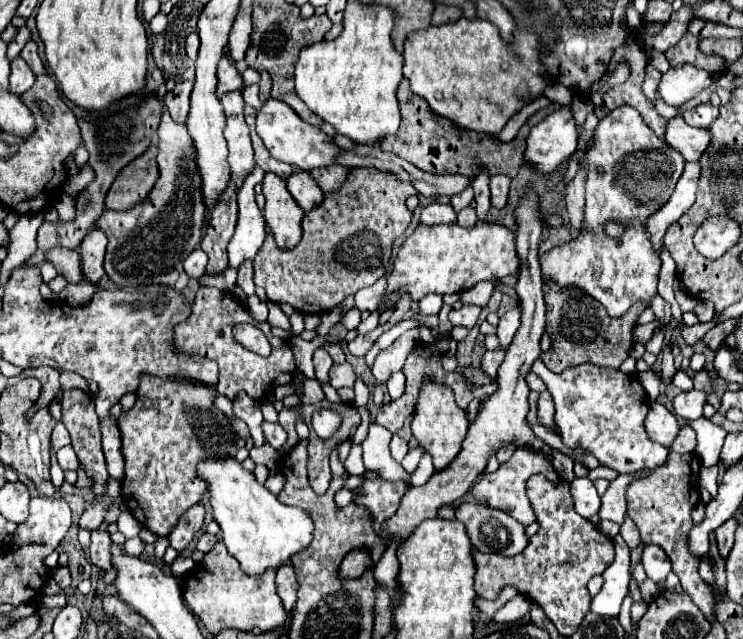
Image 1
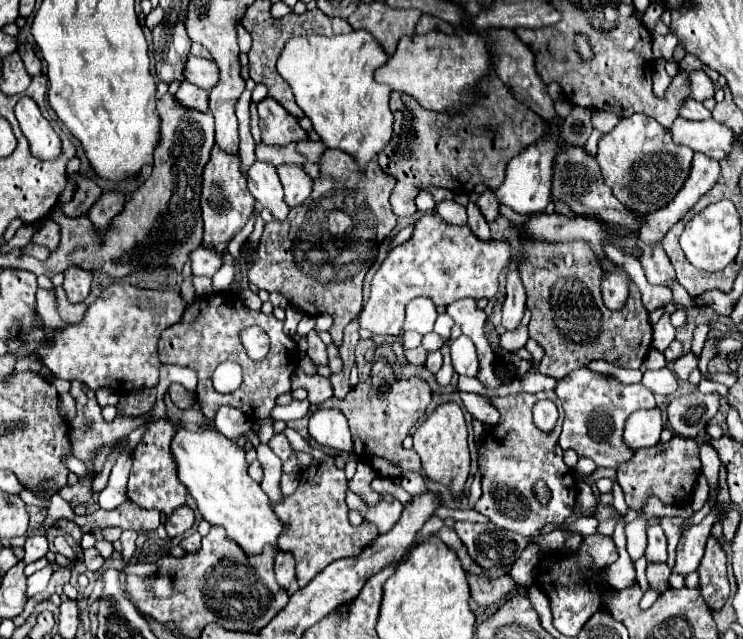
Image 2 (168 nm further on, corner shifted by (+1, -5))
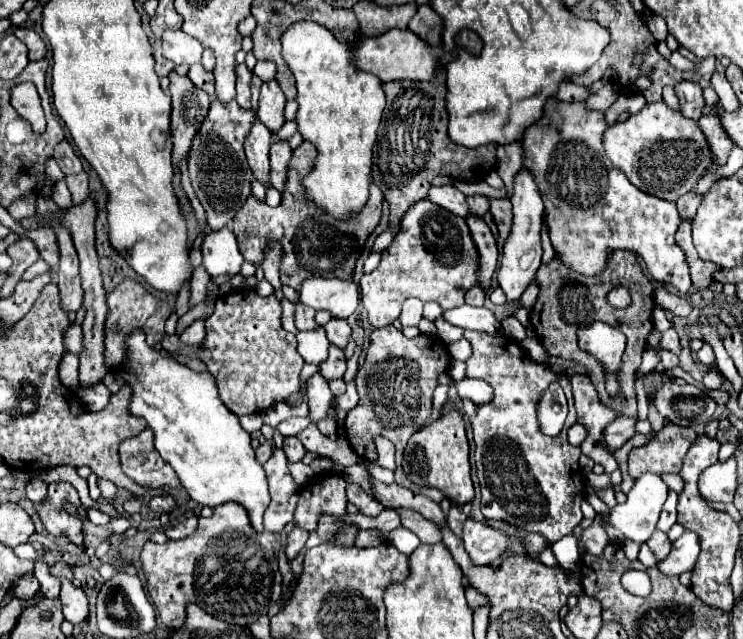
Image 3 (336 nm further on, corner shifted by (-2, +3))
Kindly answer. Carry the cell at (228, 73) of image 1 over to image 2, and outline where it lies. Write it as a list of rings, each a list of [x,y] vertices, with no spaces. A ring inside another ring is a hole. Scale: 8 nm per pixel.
[[[193,55],[187,57],[183,75],[189,83],[203,87],[203,89],[211,89],[219,79],[217,65],[211,59],[201,59],[201,57],[193,57]]]

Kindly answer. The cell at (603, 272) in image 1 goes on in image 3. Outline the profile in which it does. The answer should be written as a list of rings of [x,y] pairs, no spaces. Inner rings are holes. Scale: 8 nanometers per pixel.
[[[664,101],[644,105],[636,115],[616,123],[604,133],[608,159],[624,171],[630,183],[648,195],[676,201],[696,187],[696,181],[712,165],[712,157],[696,121],[666,107]]]

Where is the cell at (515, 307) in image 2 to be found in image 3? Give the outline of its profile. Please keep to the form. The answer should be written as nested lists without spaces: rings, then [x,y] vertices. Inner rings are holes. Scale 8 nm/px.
[[[520,169],[514,177],[514,193],[510,197],[512,207],[514,207],[514,223],[512,223],[512,233],[504,243],[504,255],[498,271],[498,283],[506,293],[508,301],[520,299],[524,289],[534,281],[534,275],[540,267],[542,259],[542,245],[540,245],[540,229],[542,229],[542,213],[544,213],[544,203],[540,189],[536,185],[534,175],[528,169]]]

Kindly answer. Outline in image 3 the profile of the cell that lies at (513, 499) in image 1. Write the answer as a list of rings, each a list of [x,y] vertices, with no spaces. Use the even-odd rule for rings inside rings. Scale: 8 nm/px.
[[[466,331],[464,337],[472,343],[472,357],[466,361],[466,377],[478,377],[492,385],[494,399],[488,405],[478,407],[476,417],[470,419],[474,429],[474,443],[476,443],[476,467],[478,467],[478,481],[482,491],[482,515],[492,521],[508,521],[528,531],[542,533],[550,543],[558,541],[560,537],[572,533],[572,529],[582,521],[582,493],[584,483],[578,467],[580,449],[572,447],[566,439],[566,431],[576,423],[576,409],[574,407],[573,393],[568,377],[552,373],[546,365],[534,363],[520,345],[516,345],[514,339],[508,335],[496,335],[490,337],[480,331]],[[550,383],[564,385],[564,393],[568,403],[568,414],[564,429],[556,437],[546,437],[538,429],[536,421],[536,403],[540,393]]]

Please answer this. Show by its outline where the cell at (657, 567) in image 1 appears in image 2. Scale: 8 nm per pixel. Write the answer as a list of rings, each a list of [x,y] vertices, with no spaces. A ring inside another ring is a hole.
[[[653,523],[647,529],[647,537],[649,537],[649,545],[645,551],[645,557],[649,563],[665,563],[667,561],[667,537],[661,529],[661,525]]]

